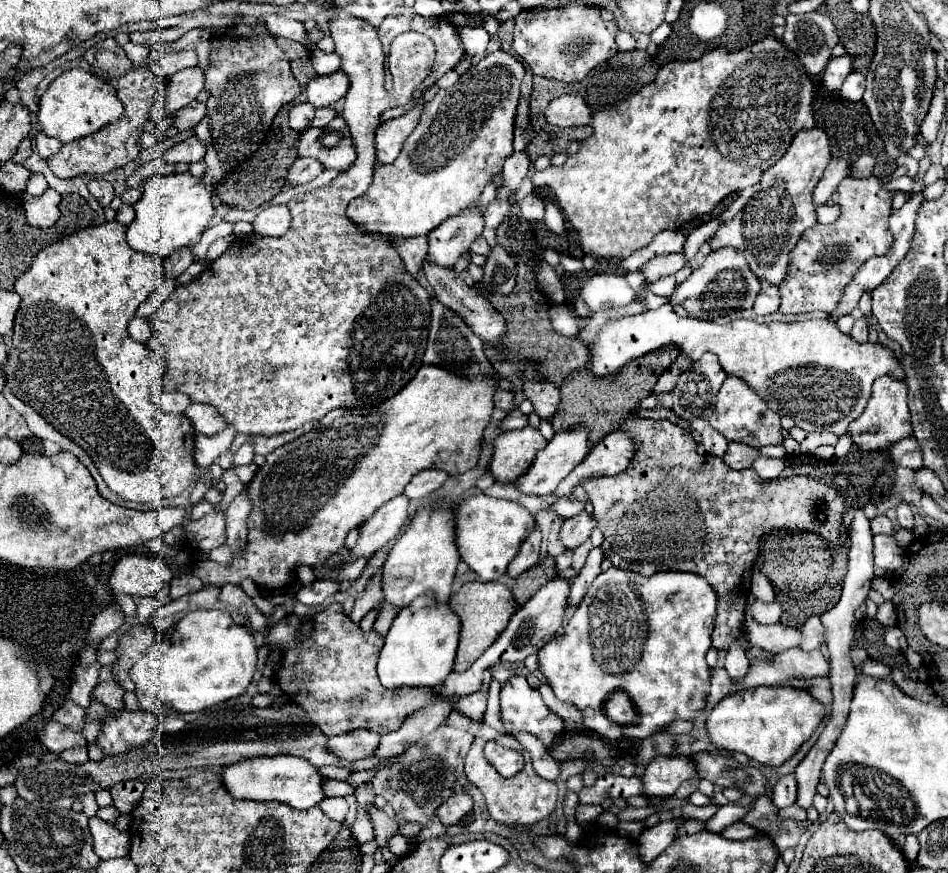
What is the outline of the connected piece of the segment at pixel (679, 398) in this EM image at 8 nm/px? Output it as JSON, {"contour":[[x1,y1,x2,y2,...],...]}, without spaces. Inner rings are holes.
{"contour":[[703,355,699,363,693,363,691,369,679,377,677,387,673,389,673,411,687,421,697,417,709,419,715,405,715,395,725,379,727,373,719,367,715,355]]}

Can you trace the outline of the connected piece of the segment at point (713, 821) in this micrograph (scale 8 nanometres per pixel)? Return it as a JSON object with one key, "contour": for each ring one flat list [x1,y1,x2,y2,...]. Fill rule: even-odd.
{"contour":[[727,803,727,805,719,807,717,813,711,819,705,821,705,829,707,831,713,831,713,833,723,833,725,827,741,821,747,811,749,811,747,807,739,807,735,803]]}

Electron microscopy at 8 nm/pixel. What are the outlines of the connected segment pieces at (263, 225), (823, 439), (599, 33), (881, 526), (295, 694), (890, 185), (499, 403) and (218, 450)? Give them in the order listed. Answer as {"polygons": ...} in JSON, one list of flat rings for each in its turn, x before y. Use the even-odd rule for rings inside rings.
{"polygons":[[[269,205,257,215,253,227,257,235,279,237,287,231,289,223,291,223,291,215,289,215,287,205]],[[824,431,822,433,809,433,805,440,800,445,800,452,802,454,813,453,816,447,824,444,835,446,838,442,838,436,834,433]],[[567,3,553,9,525,9,515,17,513,49,531,65,533,73,557,81,581,81,593,67,611,59,617,53,615,35,619,27,613,21,603,21,595,5]],[[877,515,877,517,871,521,871,529,873,529,875,535,879,535,879,533,891,535,891,533,893,533,893,523,891,523,885,515]],[[329,605,325,611,317,613,313,617,315,631,311,637,297,641,295,631,301,623,295,615,285,617,269,631,269,647,279,649,283,653,281,665,277,669,275,679,279,681,283,693,289,695,291,701,295,701,309,717,313,717,313,723,327,735,341,735,353,729,369,729,379,735,385,735,389,731,395,731,401,727,403,719,411,715,411,711,417,711,425,707,435,695,433,691,387,691,377,677,376,666,380,651,383,647,383,639,371,631,363,633,359,625,355,625,345,613,341,605]],[[902,176,898,179,891,180,886,184,886,188,893,191,922,191,925,188,925,185,921,182,915,182,909,176]],[[497,389,497,391,495,391,493,401,495,401,495,407,501,407,501,409,505,409,505,411,509,411,509,409,515,407,515,405,513,405,513,395,511,395,509,391,503,391,503,389]],[[225,427,215,437,207,437,207,435,197,433,197,437,195,437,195,461,203,467,211,465,223,451,229,449,235,433,237,431,233,427]]]}

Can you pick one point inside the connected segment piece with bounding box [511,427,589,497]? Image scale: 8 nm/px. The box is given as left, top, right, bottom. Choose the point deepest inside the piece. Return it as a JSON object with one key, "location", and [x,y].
{"location":[565,451]}

